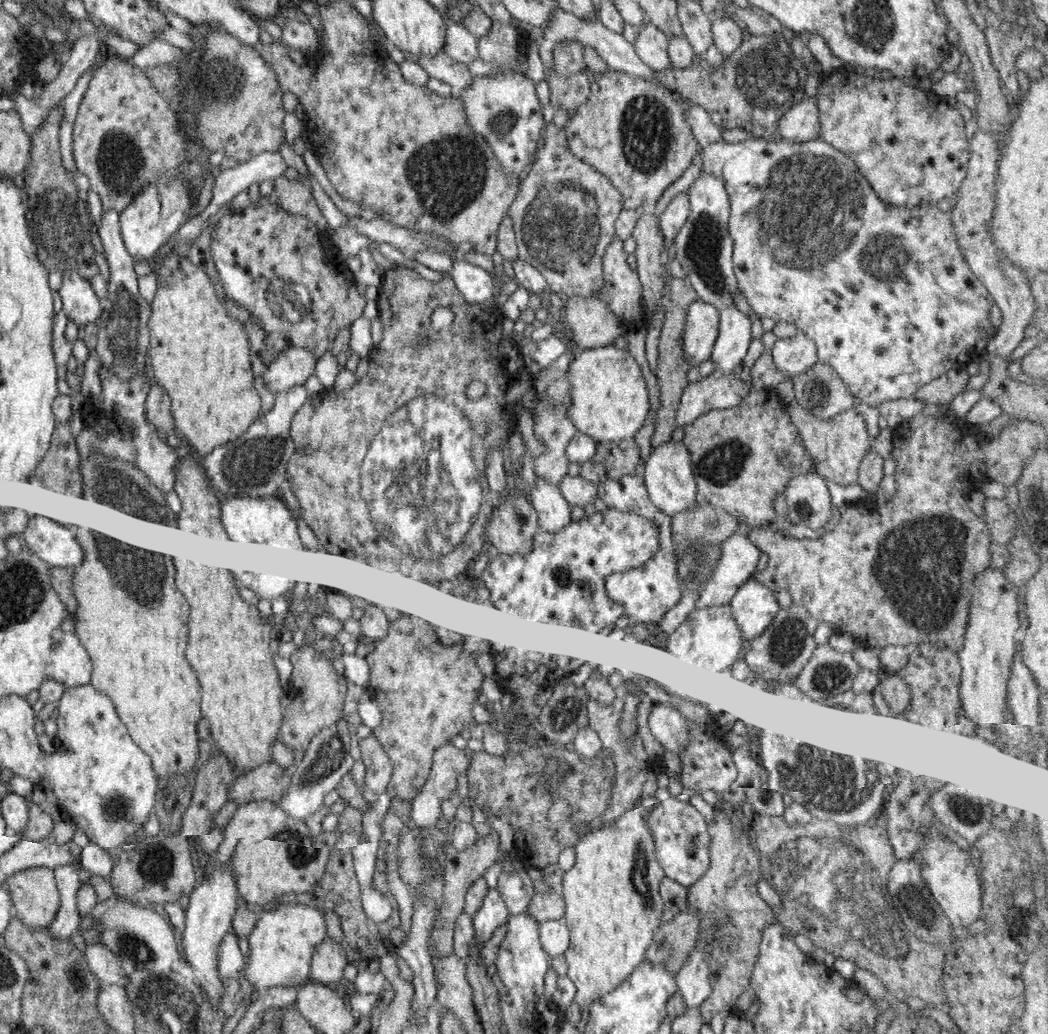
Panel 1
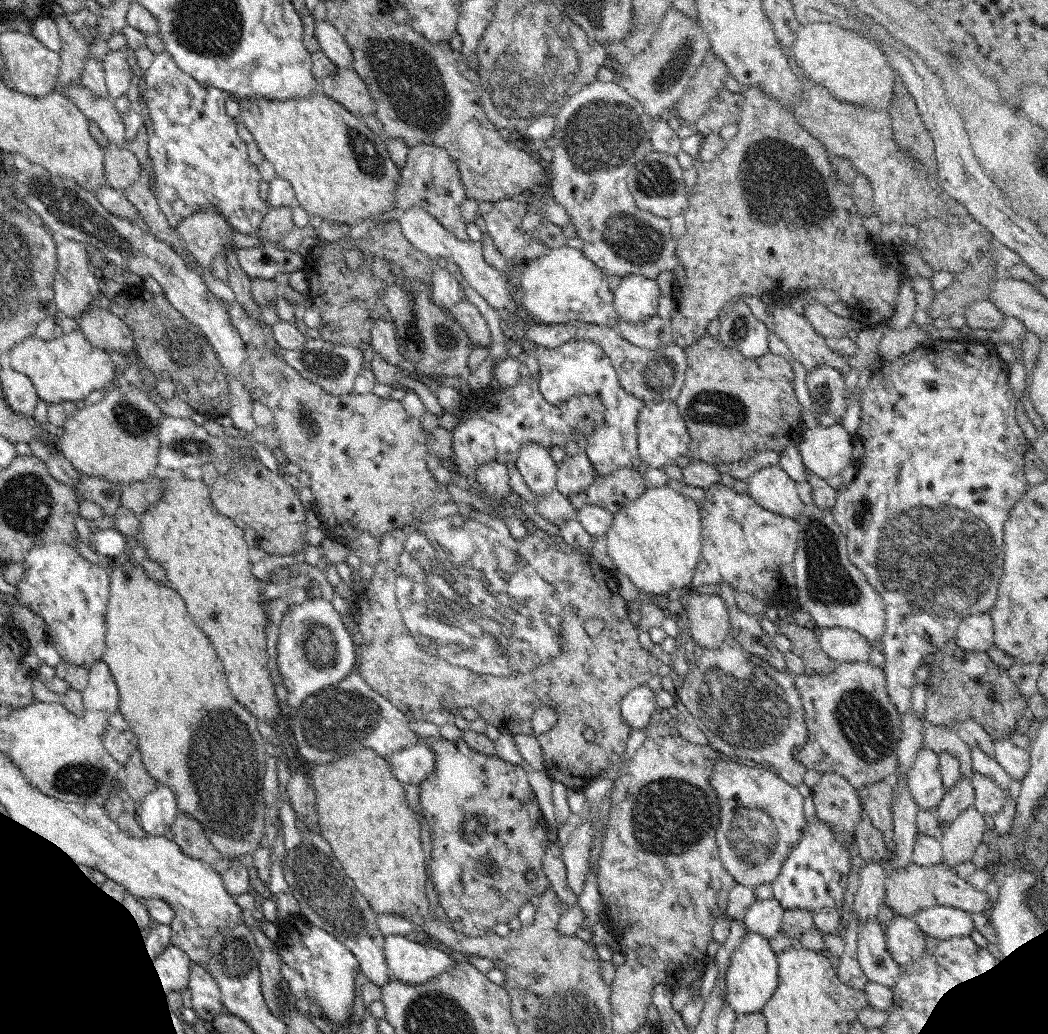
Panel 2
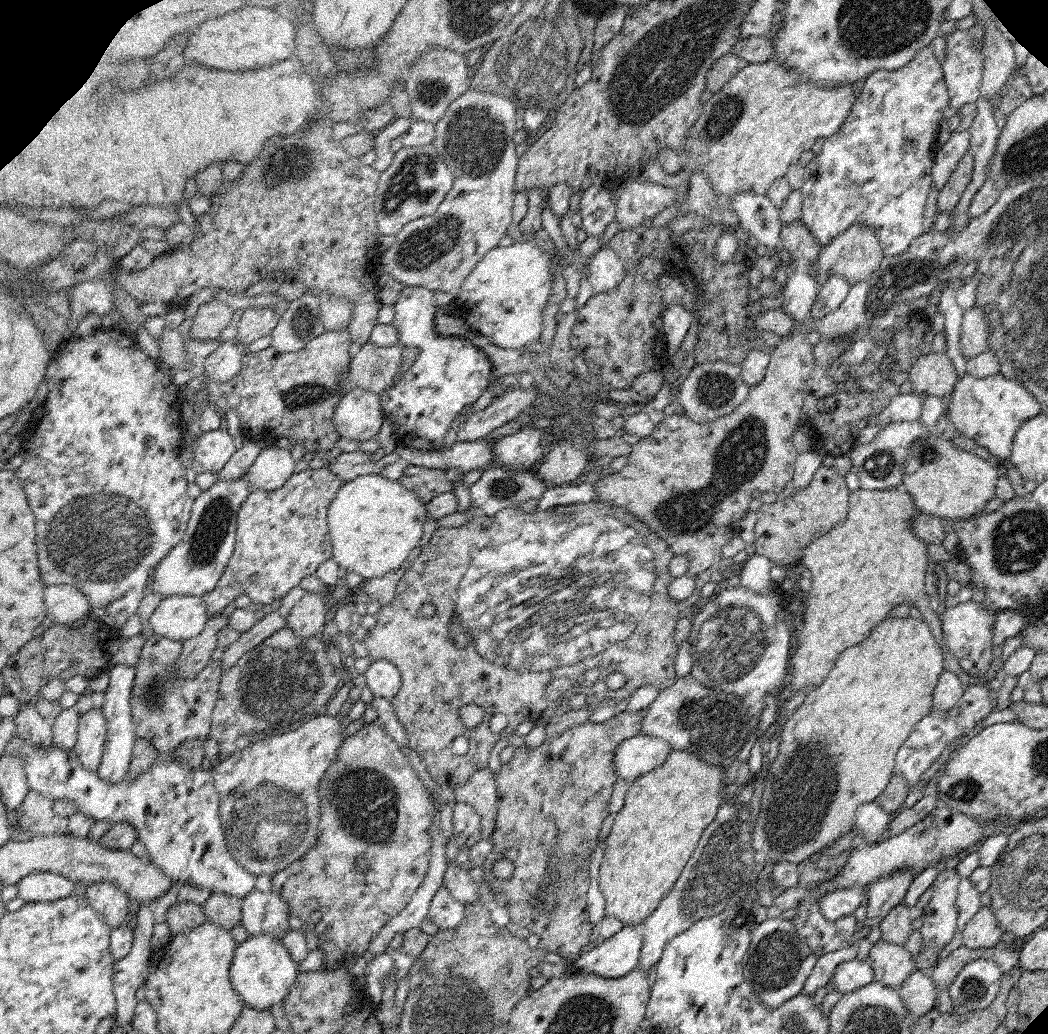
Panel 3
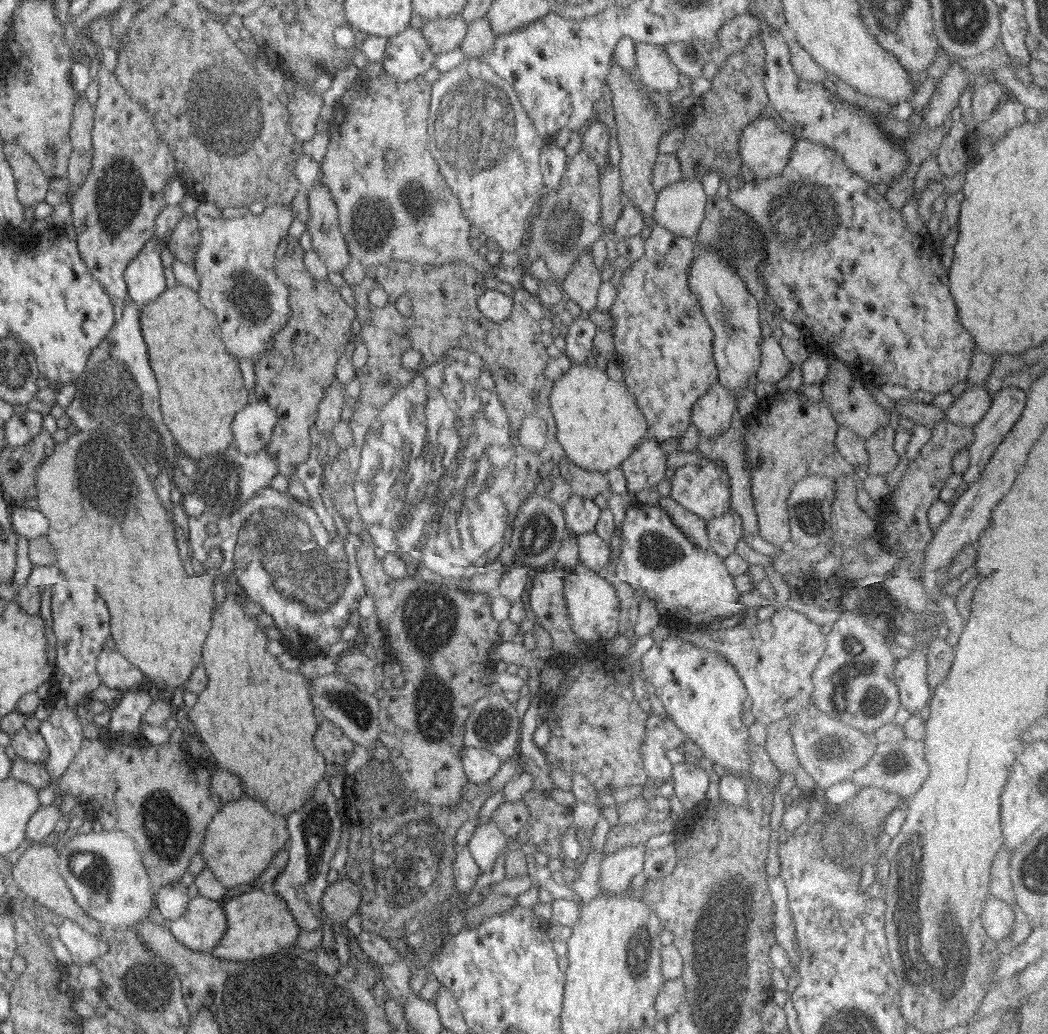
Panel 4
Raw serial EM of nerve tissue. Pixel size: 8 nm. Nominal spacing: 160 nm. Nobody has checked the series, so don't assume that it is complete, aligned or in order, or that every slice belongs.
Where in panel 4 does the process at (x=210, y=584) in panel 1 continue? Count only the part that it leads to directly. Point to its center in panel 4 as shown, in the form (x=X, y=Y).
(x=256, y=719)

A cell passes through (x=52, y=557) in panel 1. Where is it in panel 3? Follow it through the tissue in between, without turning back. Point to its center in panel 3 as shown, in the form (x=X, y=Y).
(x=872, y=821)

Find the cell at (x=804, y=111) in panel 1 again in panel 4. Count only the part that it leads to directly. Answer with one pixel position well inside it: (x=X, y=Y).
(x=766, y=149)

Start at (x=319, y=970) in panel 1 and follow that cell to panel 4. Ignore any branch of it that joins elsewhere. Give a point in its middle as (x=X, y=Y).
(x=341, y=900)

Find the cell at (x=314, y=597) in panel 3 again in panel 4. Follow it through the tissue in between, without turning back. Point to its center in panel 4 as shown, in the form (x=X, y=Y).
(x=582, y=283)

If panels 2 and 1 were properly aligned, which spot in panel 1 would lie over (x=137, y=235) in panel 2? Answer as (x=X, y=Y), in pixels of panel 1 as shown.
(x=415, y=994)

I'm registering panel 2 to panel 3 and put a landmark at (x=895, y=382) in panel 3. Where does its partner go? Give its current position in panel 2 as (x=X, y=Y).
(x=155, y=353)

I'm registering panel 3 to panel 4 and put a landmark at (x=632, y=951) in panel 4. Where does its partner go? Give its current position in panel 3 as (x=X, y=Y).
(x=751, y=109)

